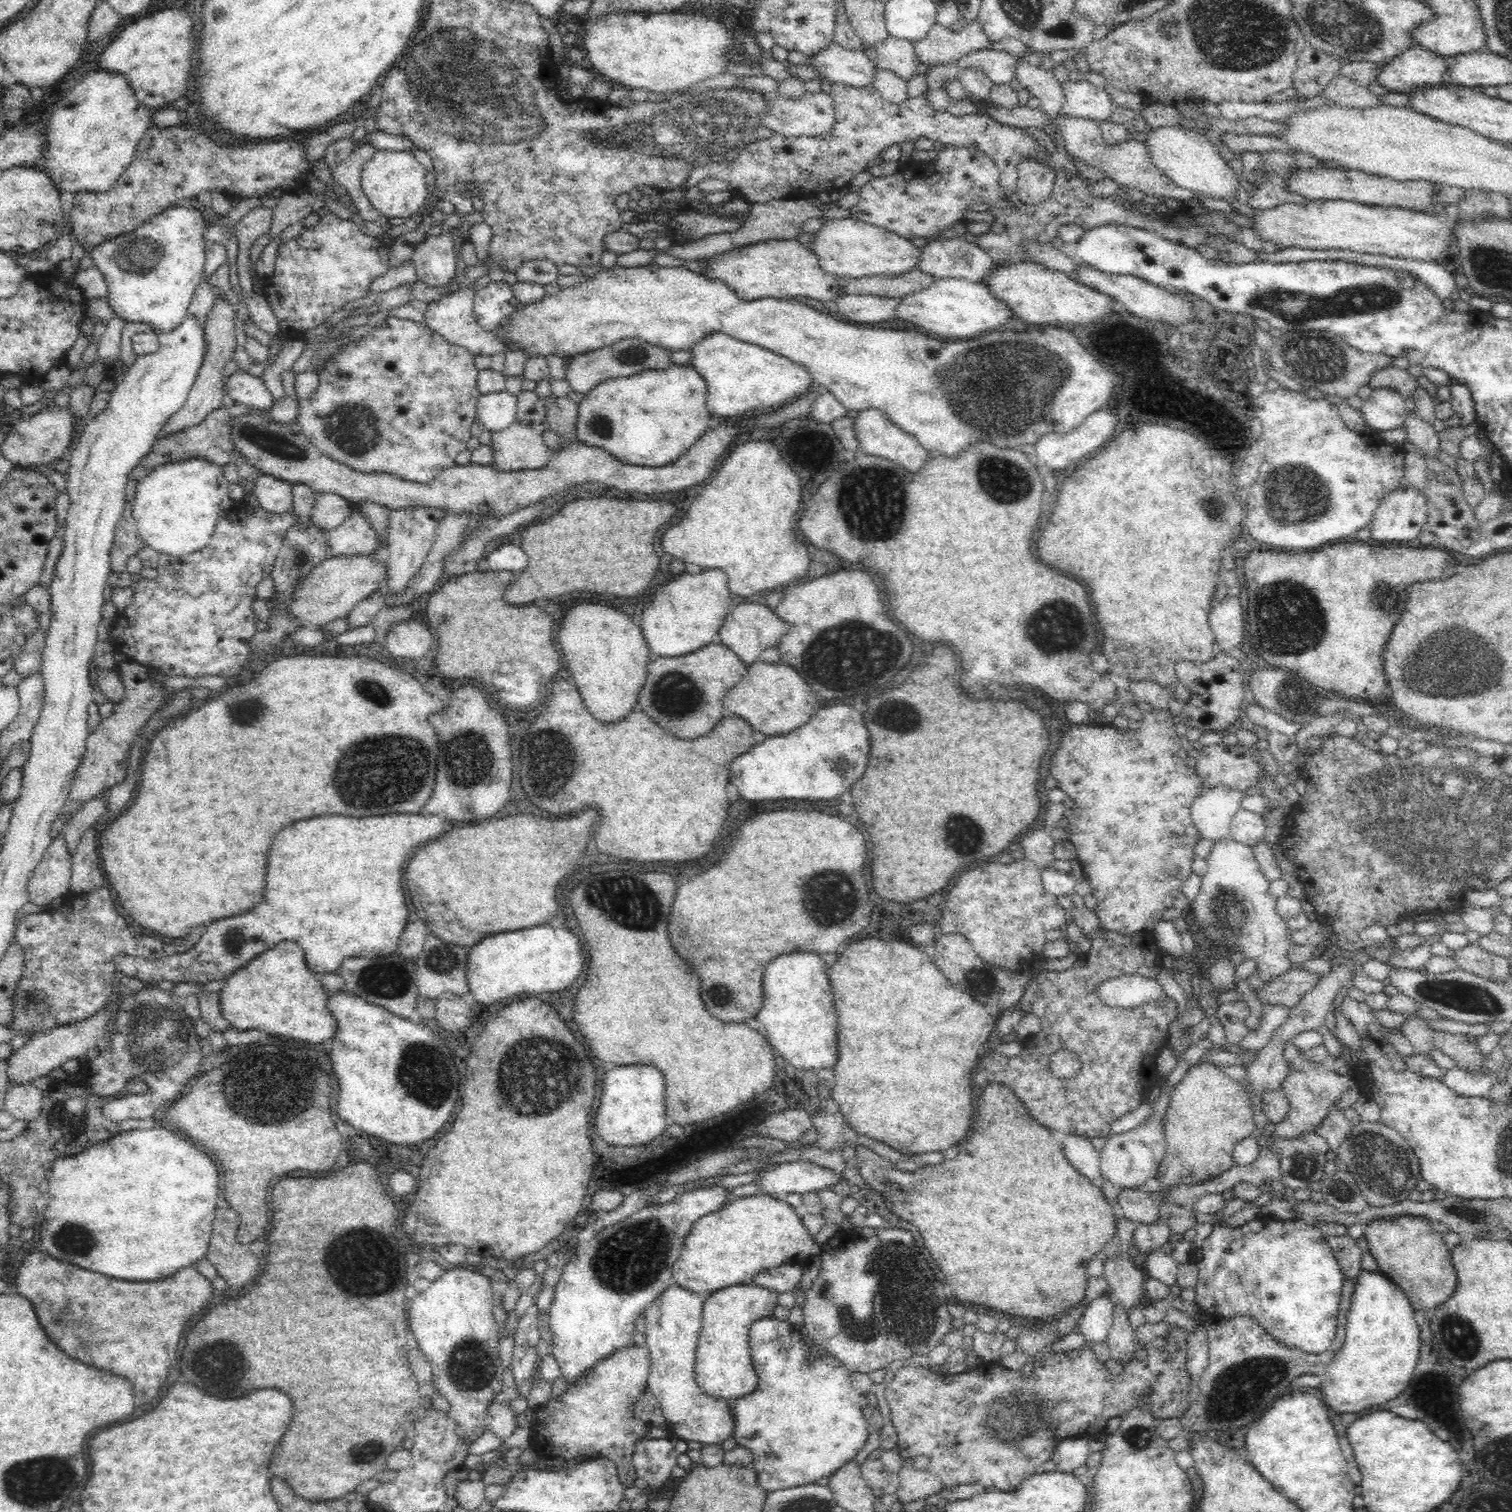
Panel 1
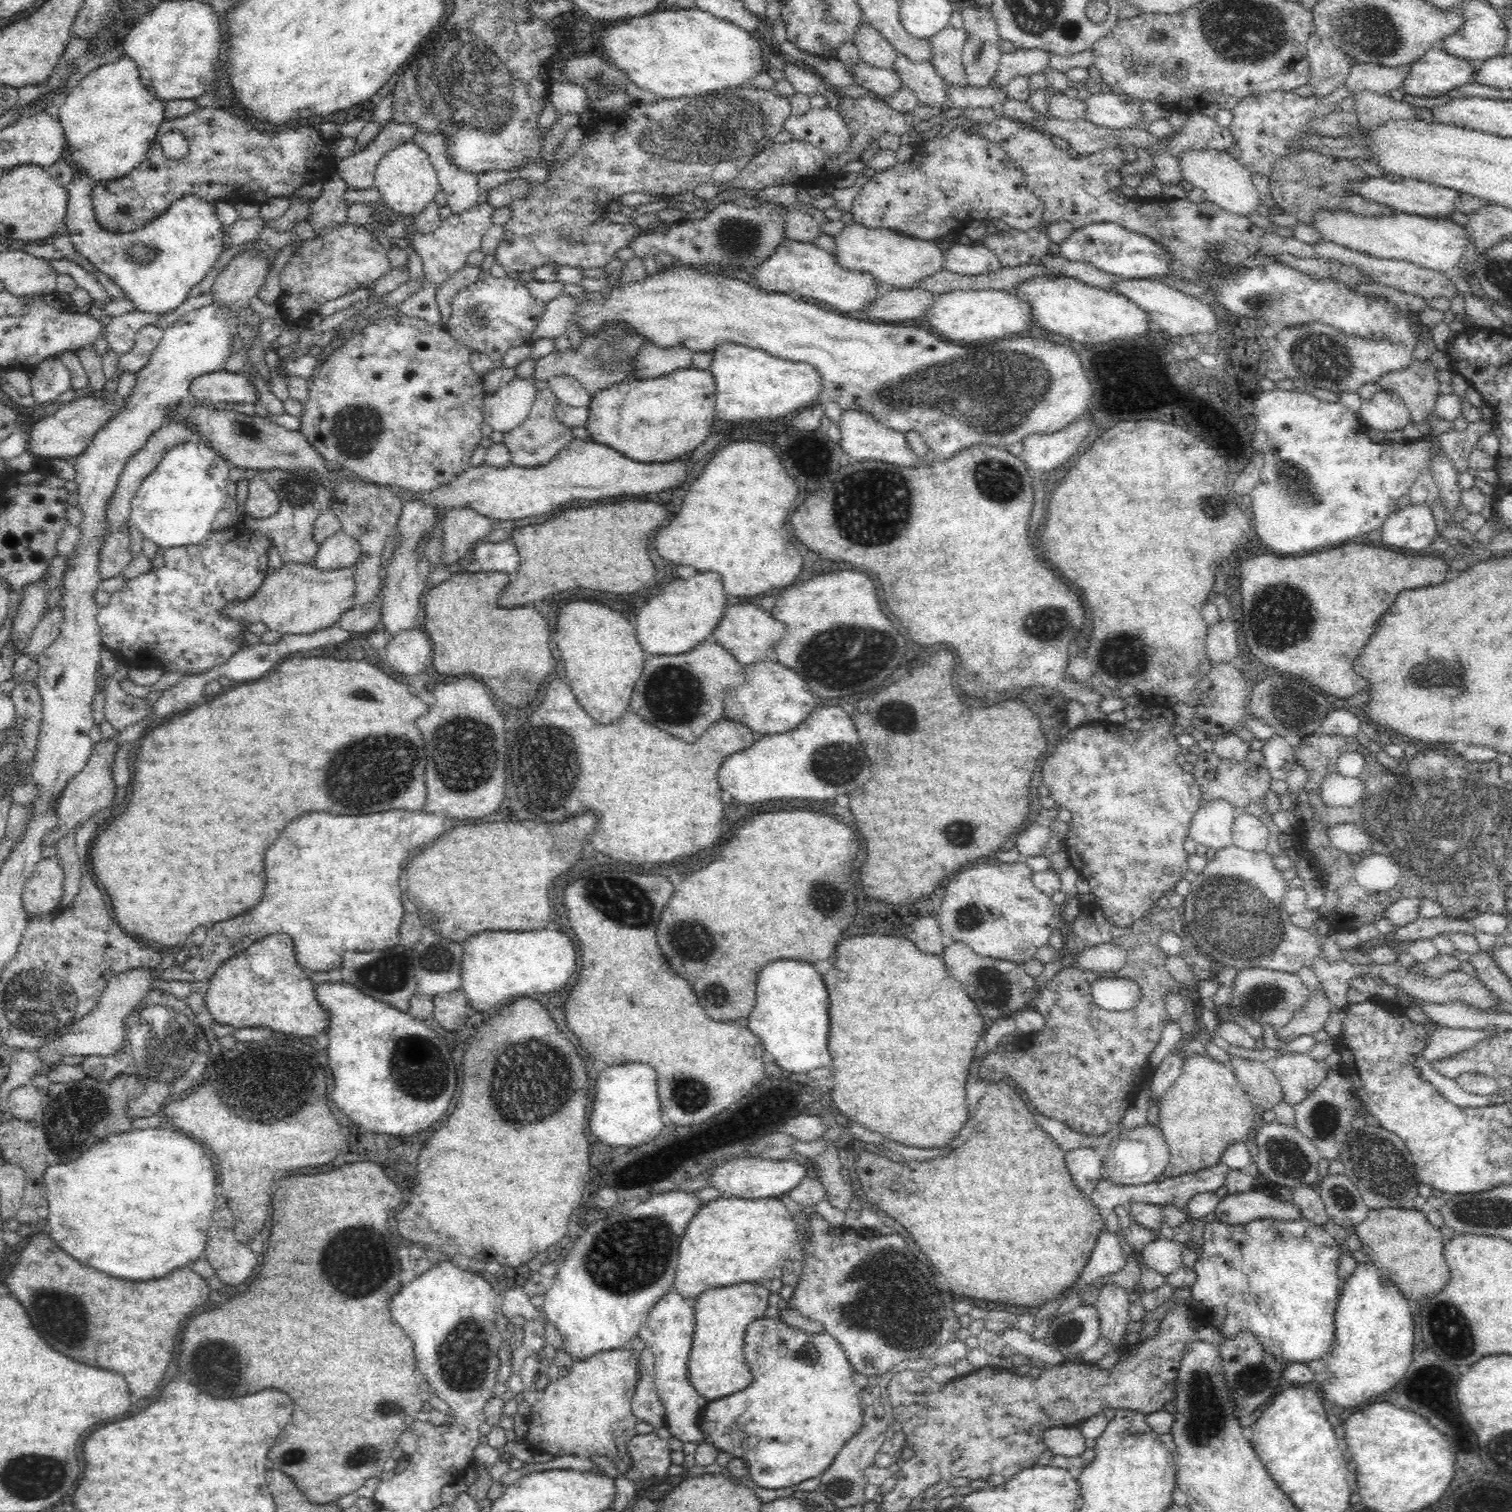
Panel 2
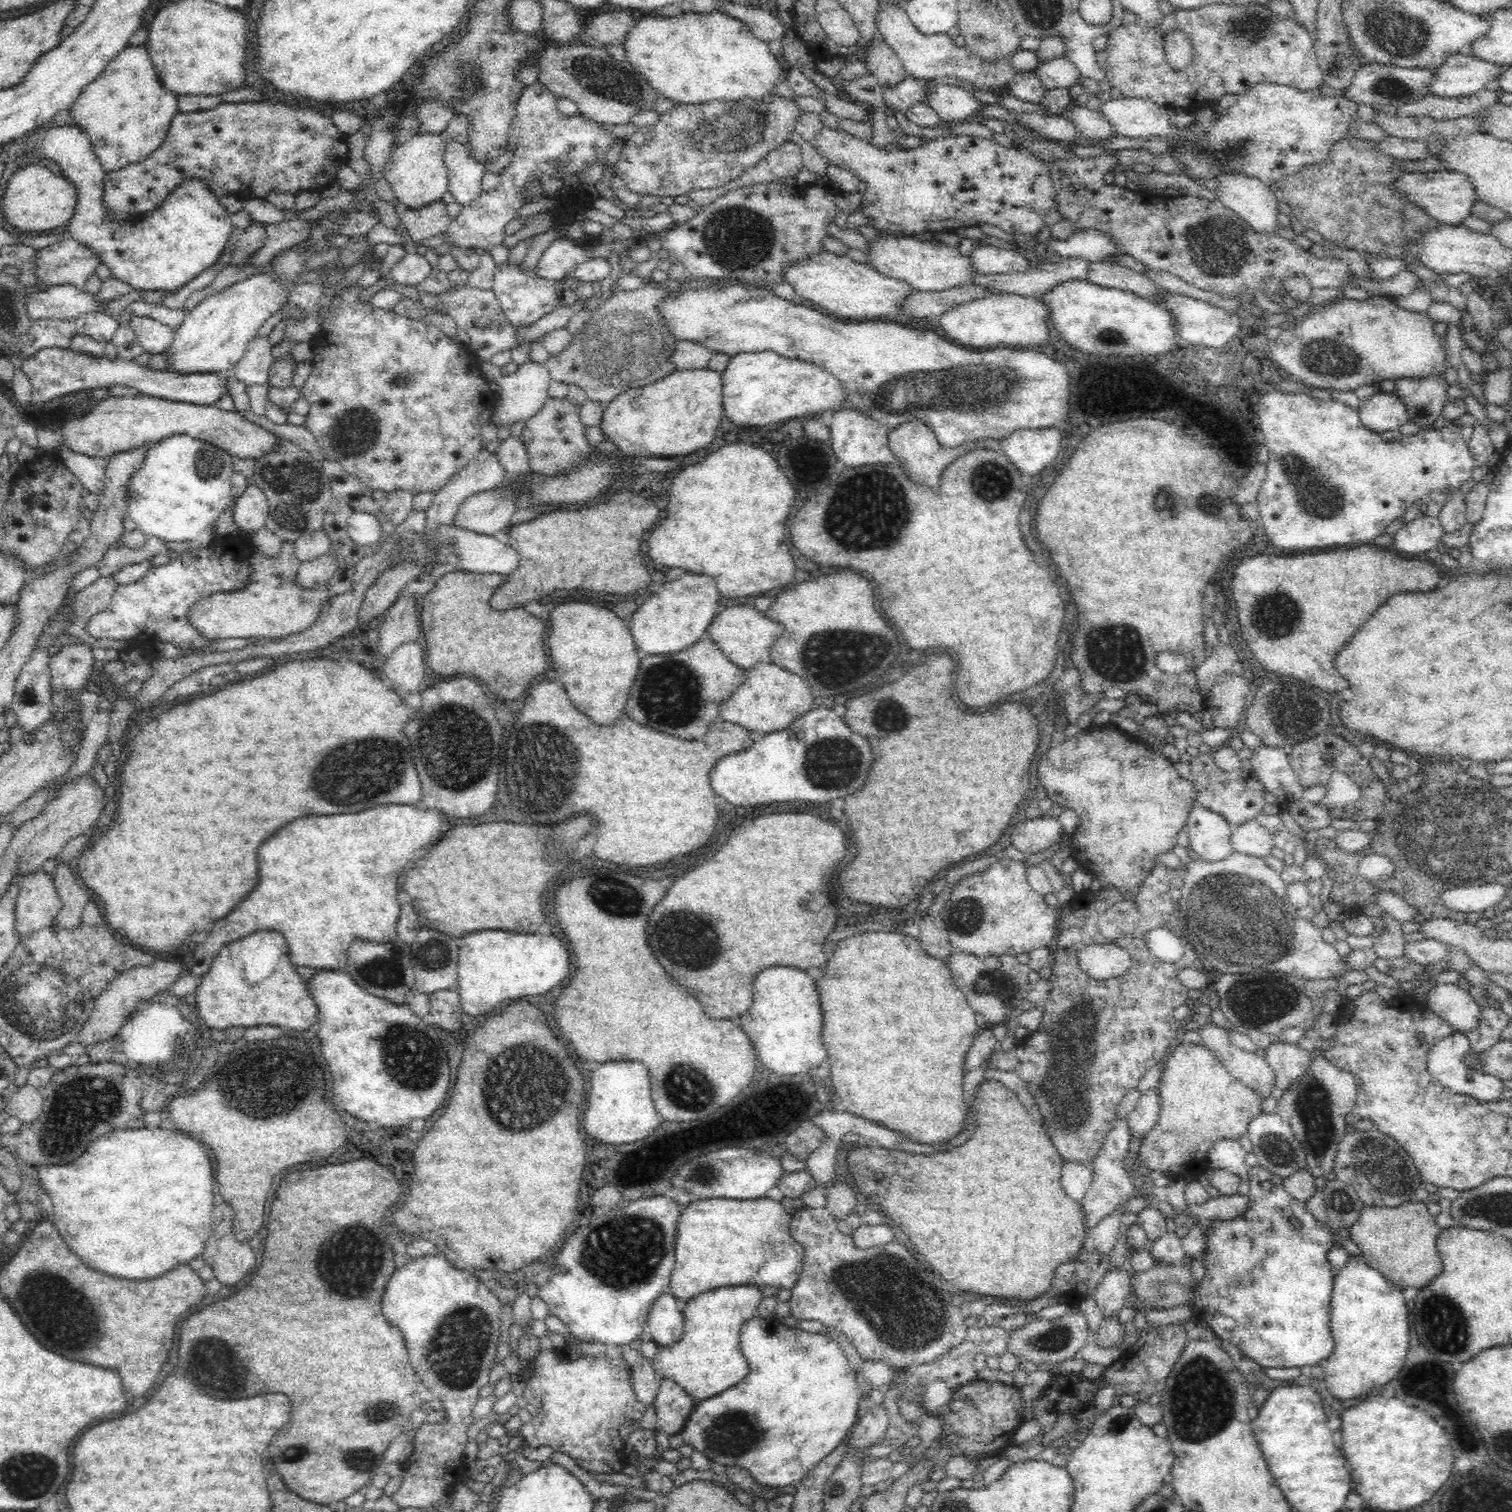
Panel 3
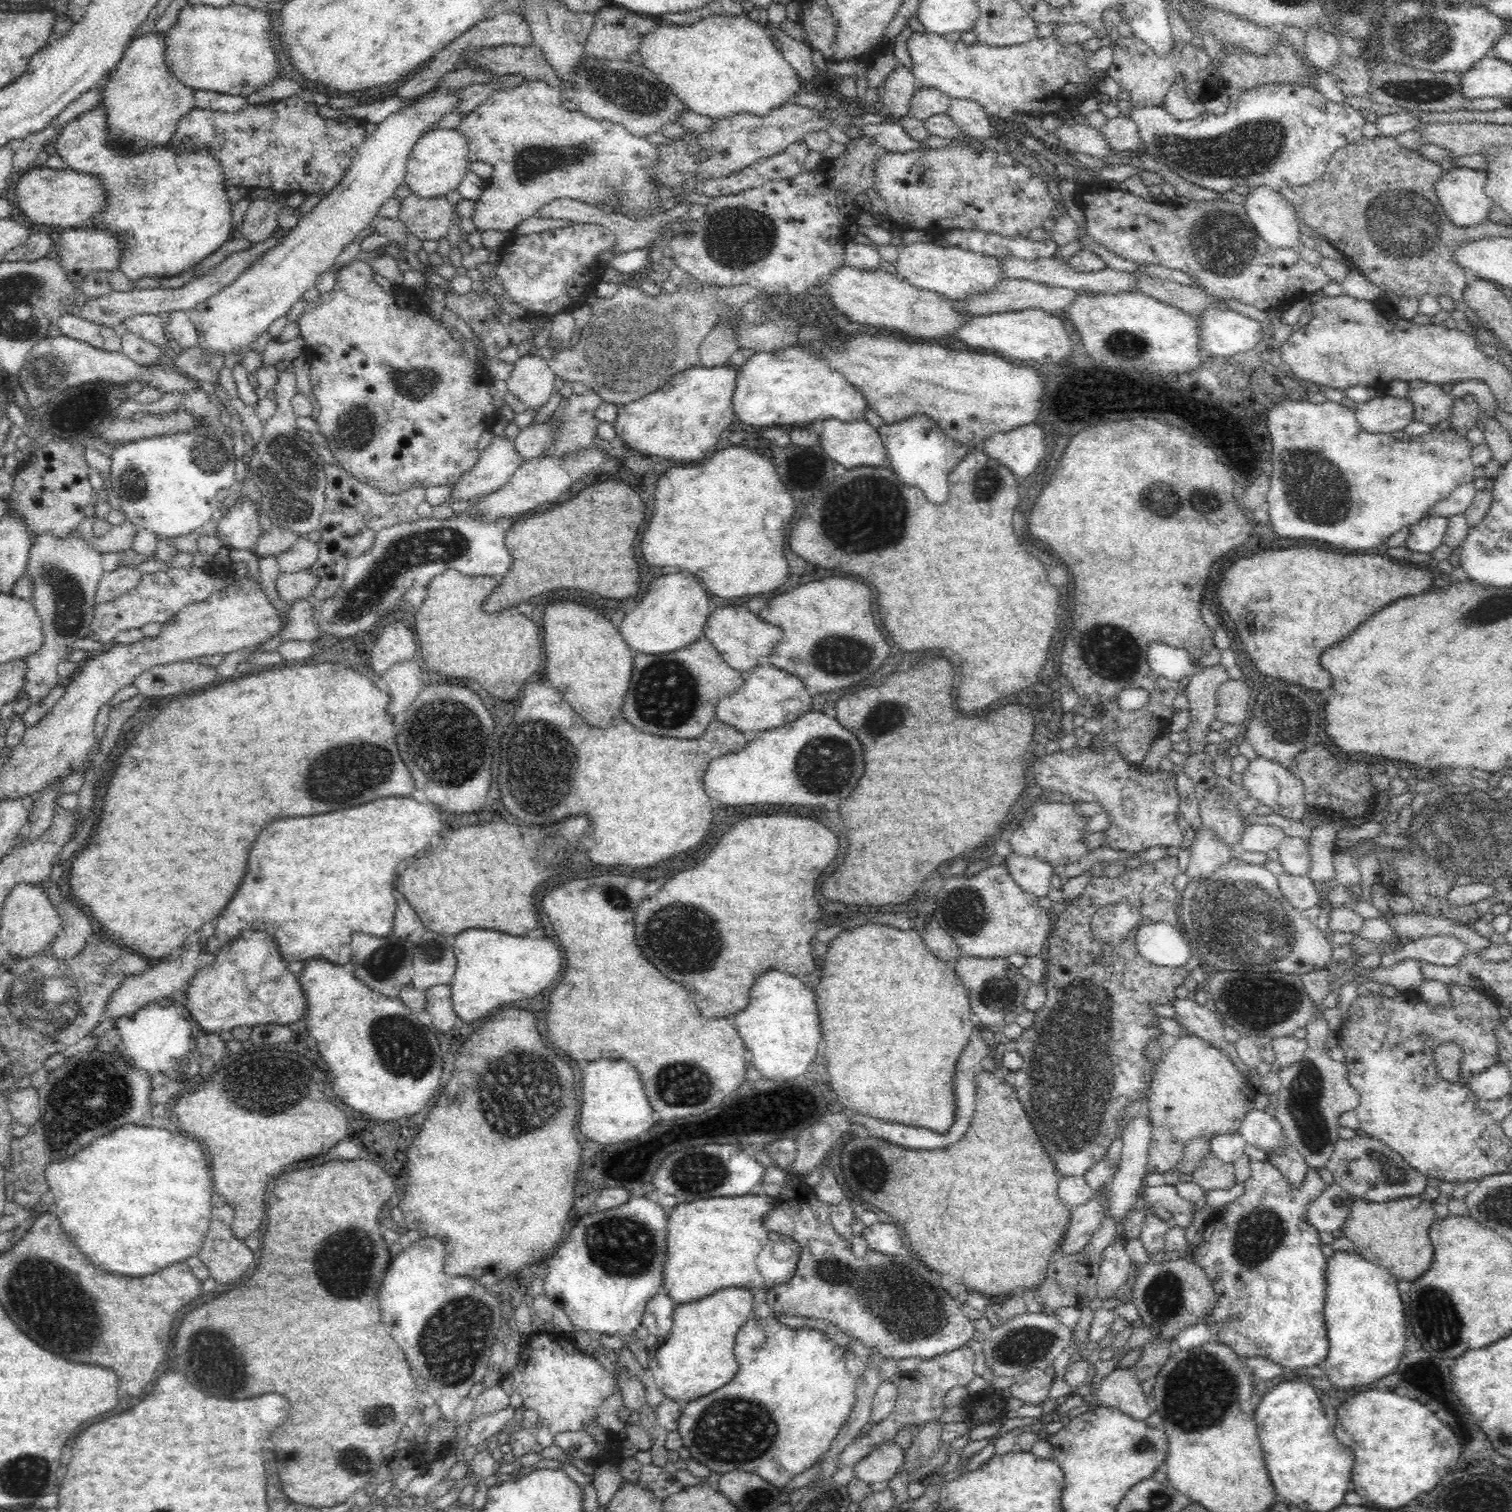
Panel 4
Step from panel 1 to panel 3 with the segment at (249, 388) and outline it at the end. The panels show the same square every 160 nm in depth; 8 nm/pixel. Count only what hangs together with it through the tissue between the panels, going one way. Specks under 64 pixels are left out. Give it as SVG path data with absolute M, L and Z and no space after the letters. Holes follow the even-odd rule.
M48 346L22 358L21 368L31 383L31 402L34 404L43 404L56 396L78 390L110 388L116 385L136 388L148 397L197 405L212 405L227 391L224 378L219 373L180 374L167 369L148 368L148 365L138 365L133 360L128 361L119 356L114 358L92 356L59 346Z

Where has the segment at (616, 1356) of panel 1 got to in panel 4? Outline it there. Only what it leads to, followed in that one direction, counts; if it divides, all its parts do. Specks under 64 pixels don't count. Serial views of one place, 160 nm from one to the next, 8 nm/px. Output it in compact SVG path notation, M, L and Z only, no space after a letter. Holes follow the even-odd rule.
M540 1331L522 1335L515 1355L516 1368L510 1372L510 1376L502 1378L500 1386L509 1396L520 1396L524 1407L536 1411L539 1420L536 1426L510 1432L507 1443L512 1447L512 1455L520 1459L529 1453L541 1453L556 1444L556 1436L561 1432L588 1430L591 1434L594 1432L595 1436L602 1435L597 1440L607 1450L603 1462L622 1465L622 1436L614 1432L605 1435L597 1424L598 1408L619 1388L613 1371L603 1361L596 1362L594 1356L588 1356L588 1353L580 1352L576 1347L568 1352L562 1348L558 1338Z

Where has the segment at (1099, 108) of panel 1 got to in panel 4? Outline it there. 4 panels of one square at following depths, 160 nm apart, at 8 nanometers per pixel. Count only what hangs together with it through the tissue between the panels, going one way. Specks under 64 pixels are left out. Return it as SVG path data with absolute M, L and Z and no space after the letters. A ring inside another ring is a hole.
M1271 83L1244 89L1236 100L1230 101L1222 114L1203 112L1196 118L1179 120L1158 105L1146 108L1133 106L1127 117L1137 124L1146 152L1164 161L1184 180L1218 193L1234 191L1235 186L1267 186L1279 192L1284 187L1317 181L1326 172L1335 150L1363 136L1365 123L1362 112L1352 105L1336 104L1311 86L1291 83Z

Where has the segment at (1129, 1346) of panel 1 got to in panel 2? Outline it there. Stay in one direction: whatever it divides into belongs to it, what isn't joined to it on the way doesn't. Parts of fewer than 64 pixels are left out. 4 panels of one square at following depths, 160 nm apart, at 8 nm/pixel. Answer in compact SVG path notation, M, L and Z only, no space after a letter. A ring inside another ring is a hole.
M1107 1282L1102 1284L1095 1307L1098 1309L1101 1336L1109 1344L1118 1346L1120 1340L1124 1338L1126 1324L1128 1320L1131 1320L1129 1317L1130 1305L1128 1292L1122 1287Z

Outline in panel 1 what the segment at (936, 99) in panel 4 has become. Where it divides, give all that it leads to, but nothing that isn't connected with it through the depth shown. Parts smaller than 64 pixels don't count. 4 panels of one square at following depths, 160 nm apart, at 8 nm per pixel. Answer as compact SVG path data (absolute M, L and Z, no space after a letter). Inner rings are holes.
M834 42L827 49L811 55L813 68L830 83L854 88L874 86L877 64L861 49L852 51Z

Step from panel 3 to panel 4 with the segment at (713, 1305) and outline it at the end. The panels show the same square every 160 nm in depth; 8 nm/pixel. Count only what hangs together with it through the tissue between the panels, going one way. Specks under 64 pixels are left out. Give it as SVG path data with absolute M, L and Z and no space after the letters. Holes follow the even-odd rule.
M728 1287L700 1300L681 1304L673 1310L672 1328L663 1338L658 1338L656 1346L647 1351L650 1359L648 1370L654 1375L656 1385L664 1397L678 1403L681 1411L689 1401L707 1396L734 1379L738 1373L738 1361L733 1351L734 1340L742 1324L752 1316L754 1304L751 1290L745 1287Z

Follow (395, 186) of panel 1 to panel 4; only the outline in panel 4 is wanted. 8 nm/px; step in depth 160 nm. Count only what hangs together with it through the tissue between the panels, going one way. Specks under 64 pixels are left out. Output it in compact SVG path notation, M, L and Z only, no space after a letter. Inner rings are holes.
M438 127L423 134L414 145L407 160L405 181L412 193L422 198L443 196L456 190L469 170L468 141L458 129Z

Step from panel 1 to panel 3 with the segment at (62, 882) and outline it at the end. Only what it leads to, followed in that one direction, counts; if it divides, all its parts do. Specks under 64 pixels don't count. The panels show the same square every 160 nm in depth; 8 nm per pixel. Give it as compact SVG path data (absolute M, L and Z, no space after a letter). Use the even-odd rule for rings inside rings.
M42 868L22 876L18 882L18 892L14 926L18 938L30 936L30 934L34 934L38 930L44 930L44 928L52 929L53 922L57 919L62 904L50 875Z

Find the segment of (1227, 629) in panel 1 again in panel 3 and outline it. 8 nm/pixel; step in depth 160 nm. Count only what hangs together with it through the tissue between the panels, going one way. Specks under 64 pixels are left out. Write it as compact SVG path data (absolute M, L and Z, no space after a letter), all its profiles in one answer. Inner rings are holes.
M1220 643L1198 666L1195 666L1193 671L1203 706L1218 677L1232 673L1235 662L1236 654L1232 646Z

